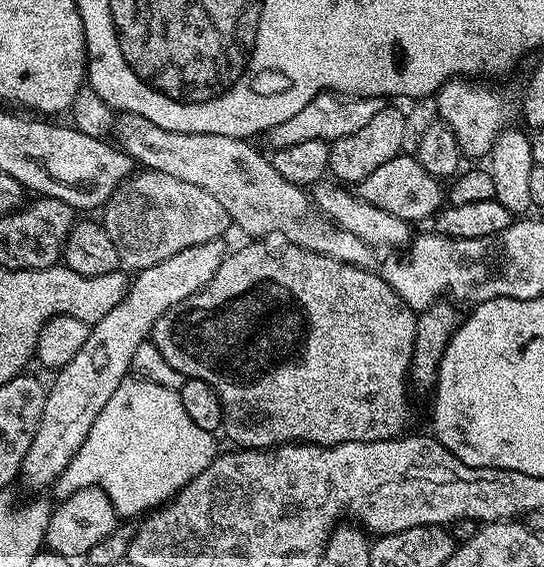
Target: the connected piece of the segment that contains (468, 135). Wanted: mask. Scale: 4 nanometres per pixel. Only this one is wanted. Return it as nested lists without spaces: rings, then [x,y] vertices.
[[[457,78],[448,80],[438,89],[434,97],[436,103],[435,115],[450,130],[454,130],[454,136],[458,138],[461,157],[476,162],[479,156],[487,157],[501,132],[505,131],[513,123],[512,108],[508,100],[496,88],[491,88],[491,83],[481,82],[476,78]]]

